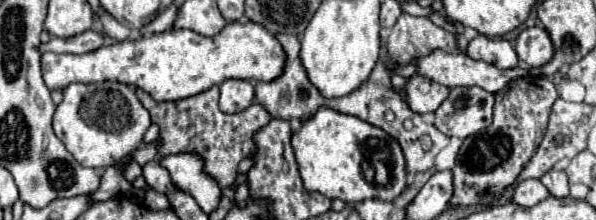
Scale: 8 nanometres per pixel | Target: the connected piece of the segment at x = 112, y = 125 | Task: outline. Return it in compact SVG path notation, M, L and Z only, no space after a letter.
M120 81L102 83L70 83L64 89L64 99L54 113L54 133L72 153L72 157L92 169L104 169L138 149L150 115L138 101L134 87Z

